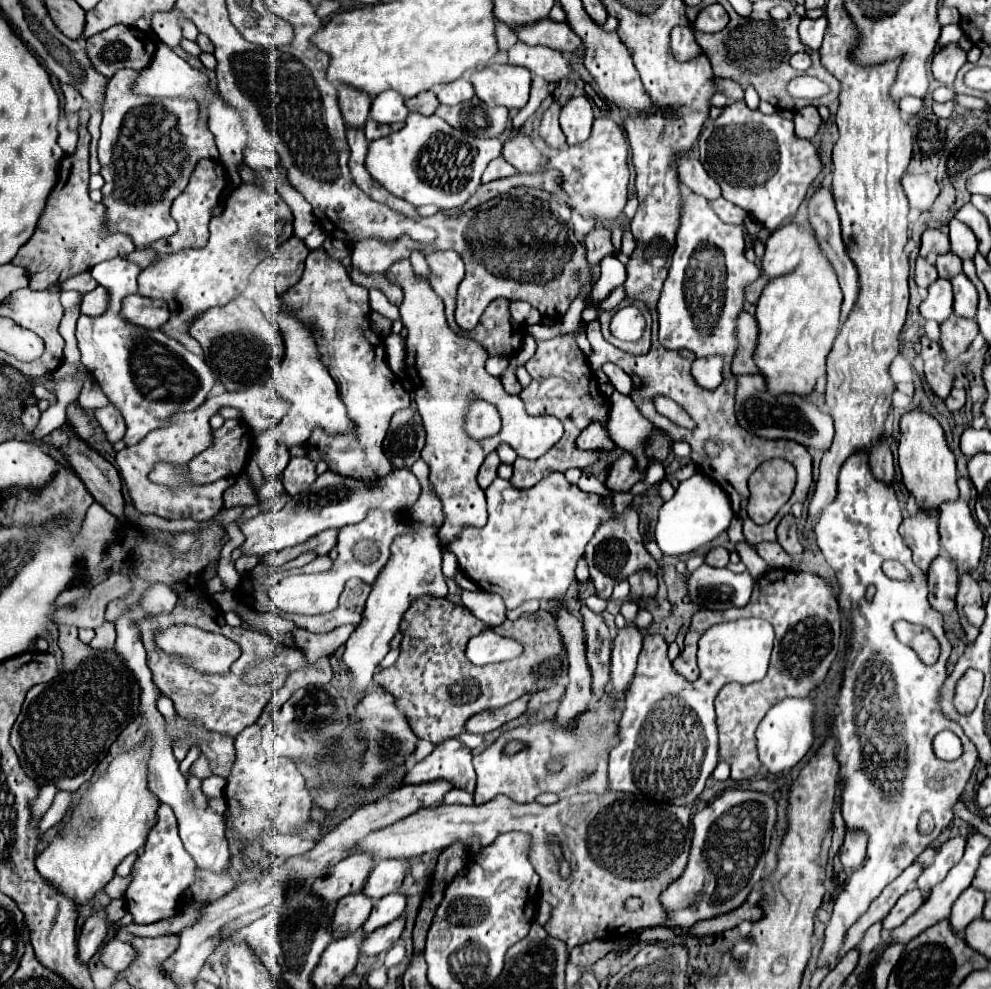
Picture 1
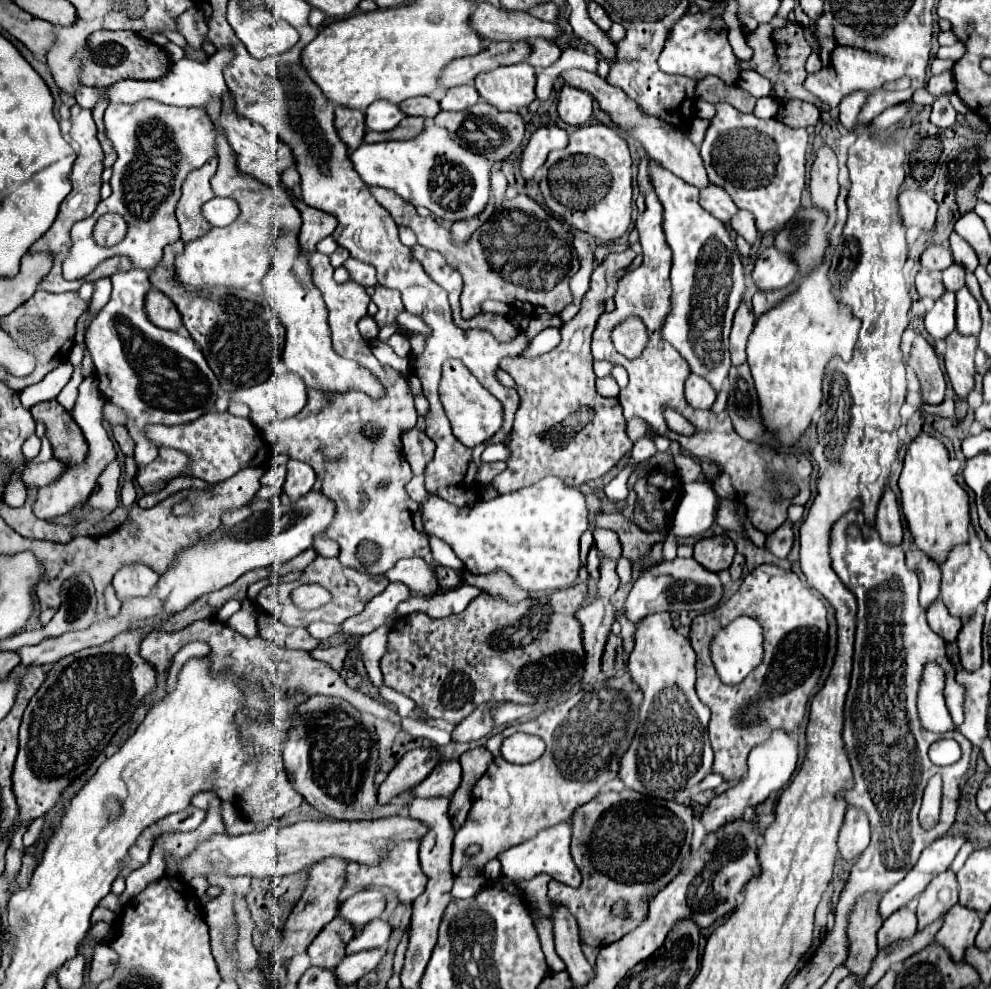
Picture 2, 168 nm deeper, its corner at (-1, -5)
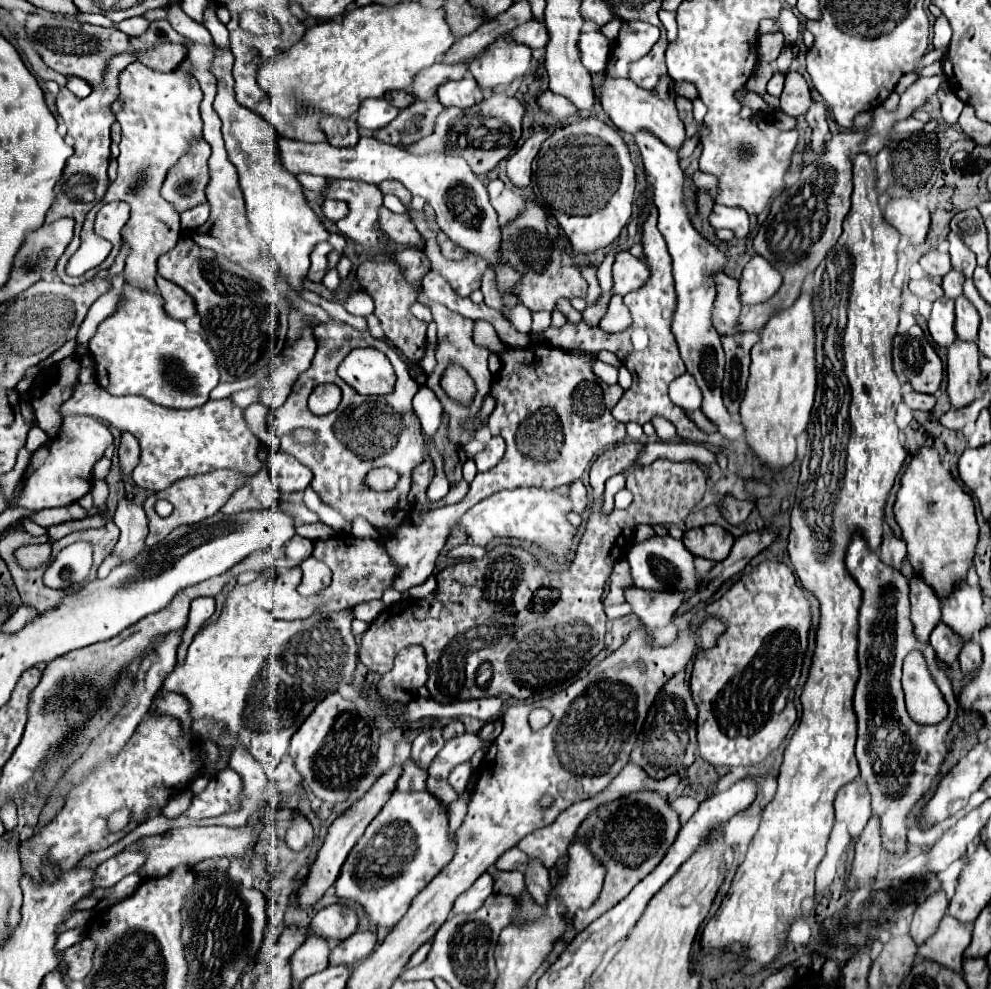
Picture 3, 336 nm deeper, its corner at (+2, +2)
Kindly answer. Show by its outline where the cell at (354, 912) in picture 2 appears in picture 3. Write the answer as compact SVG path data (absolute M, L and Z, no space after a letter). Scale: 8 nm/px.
M339 903L323 907L311 919L313 931L319 935L325 935L331 945L339 943L339 941L343 941L343 937L349 937L351 933L355 933L357 925L359 925L359 917L357 917L355 907L339 905Z

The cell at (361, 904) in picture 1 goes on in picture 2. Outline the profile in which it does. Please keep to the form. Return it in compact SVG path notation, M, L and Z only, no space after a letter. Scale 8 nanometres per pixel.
M336 916L308 946L310 964L314 968L336 968L340 960L346 956L346 944L352 936L354 926L350 926L344 918Z

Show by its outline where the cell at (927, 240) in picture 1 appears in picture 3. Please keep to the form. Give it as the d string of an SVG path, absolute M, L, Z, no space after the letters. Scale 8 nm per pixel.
M931 249L927 251L921 259L919 259L921 267L929 273L929 275L937 275L937 277L943 277L951 271L951 261L949 261L949 255L947 253L939 253L937 249Z

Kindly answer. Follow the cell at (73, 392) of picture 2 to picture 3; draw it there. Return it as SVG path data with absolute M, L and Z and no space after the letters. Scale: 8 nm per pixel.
M97 383L75 385L73 395L61 407L61 413L79 413L91 415L101 421L109 421L109 425L119 431L129 431L137 437L141 445L141 461L133 469L133 481L151 491L163 491L177 479L209 473L215 469L239 469L249 477L255 475L263 463L257 457L259 439L249 429L243 409L237 407L231 399L207 401L203 407L175 411L147 401L145 397L115 397L103 391Z

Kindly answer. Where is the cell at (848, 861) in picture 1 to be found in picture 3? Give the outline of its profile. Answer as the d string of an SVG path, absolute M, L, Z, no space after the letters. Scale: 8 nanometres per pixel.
M853 781L851 785L845 785L835 799L835 817L837 821L847 823L851 839L859 839L863 827L867 825L871 817L871 805L869 805L869 793L859 787L859 781Z

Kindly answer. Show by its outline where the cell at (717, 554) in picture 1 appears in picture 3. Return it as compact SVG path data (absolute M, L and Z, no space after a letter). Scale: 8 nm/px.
M705 525L689 529L681 541L693 555L719 563L729 555L735 537L721 525Z

